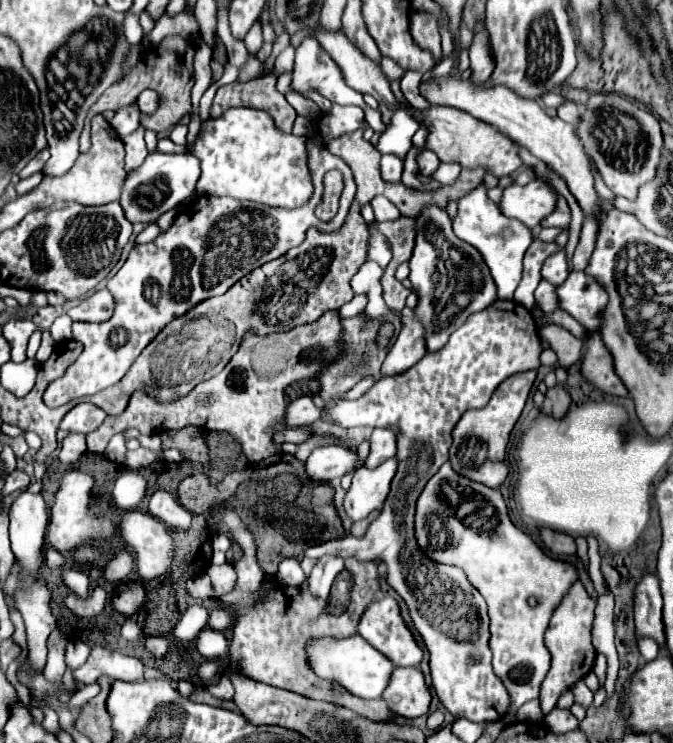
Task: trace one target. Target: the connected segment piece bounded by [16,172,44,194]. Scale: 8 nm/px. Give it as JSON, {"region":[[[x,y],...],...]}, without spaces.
{"region":[[[36,172],[34,176],[30,176],[30,178],[24,178],[24,180],[20,180],[18,184],[16,184],[16,192],[18,194],[26,194],[26,192],[30,192],[32,188],[36,188],[40,182],[44,180],[44,176],[42,176],[42,172]]]}

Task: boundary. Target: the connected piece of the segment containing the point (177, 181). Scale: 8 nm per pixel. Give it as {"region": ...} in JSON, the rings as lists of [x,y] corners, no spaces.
{"region":[[[162,152],[148,154],[146,160],[138,168],[130,170],[122,182],[120,206],[124,210],[124,216],[132,224],[156,222],[158,216],[176,208],[194,194],[198,178],[200,178],[200,164],[198,158],[192,154],[162,154]]]}

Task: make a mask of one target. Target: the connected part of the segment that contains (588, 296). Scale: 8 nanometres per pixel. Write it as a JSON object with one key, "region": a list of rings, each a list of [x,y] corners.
{"region":[[[572,272],[562,286],[556,288],[558,308],[566,310],[588,330],[598,330],[602,310],[608,302],[606,290],[584,272]]]}

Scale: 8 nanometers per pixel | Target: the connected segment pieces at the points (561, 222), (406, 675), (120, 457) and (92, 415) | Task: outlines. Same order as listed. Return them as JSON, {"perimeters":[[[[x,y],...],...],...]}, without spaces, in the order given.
{"perimeters":[[[[558,194],[558,208],[554,208],[550,218],[546,216],[546,220],[542,220],[542,228],[558,226],[562,230],[568,230],[568,224],[570,224],[570,208],[566,204],[566,198],[562,194]]],[[[394,668],[382,698],[390,712],[402,718],[418,718],[426,714],[432,700],[420,668]]],[[[118,432],[118,434],[114,434],[112,438],[110,438],[110,444],[108,444],[108,448],[106,448],[106,458],[108,460],[112,460],[112,462],[118,462],[118,464],[122,464],[124,462],[124,454],[126,454],[126,446],[124,446],[124,434],[122,432]]],[[[76,404],[60,422],[60,430],[64,432],[80,432],[80,434],[90,434],[96,430],[106,418],[106,412],[96,408],[94,404]]]]}

